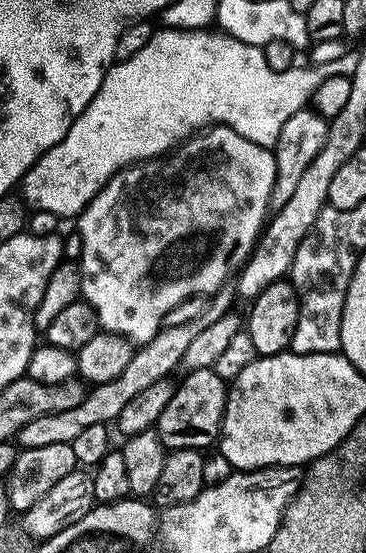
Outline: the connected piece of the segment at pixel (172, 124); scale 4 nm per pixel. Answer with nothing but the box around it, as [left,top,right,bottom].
[19,29,321,217]

